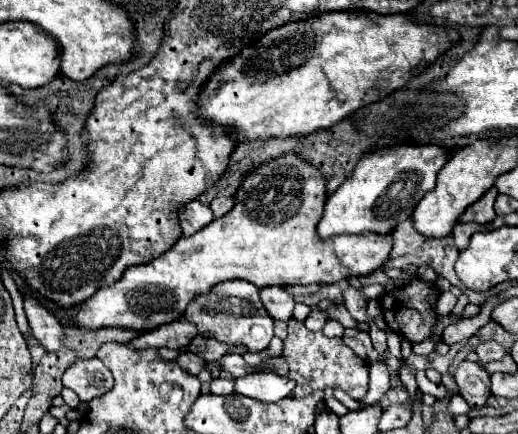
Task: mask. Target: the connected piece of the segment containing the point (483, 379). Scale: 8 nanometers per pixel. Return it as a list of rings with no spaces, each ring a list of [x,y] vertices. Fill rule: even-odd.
[[[468,360],[462,362],[454,374],[460,396],[470,404],[470,408],[480,410],[486,404],[488,396],[492,394],[490,374],[484,368],[480,368],[478,362],[468,362]]]

